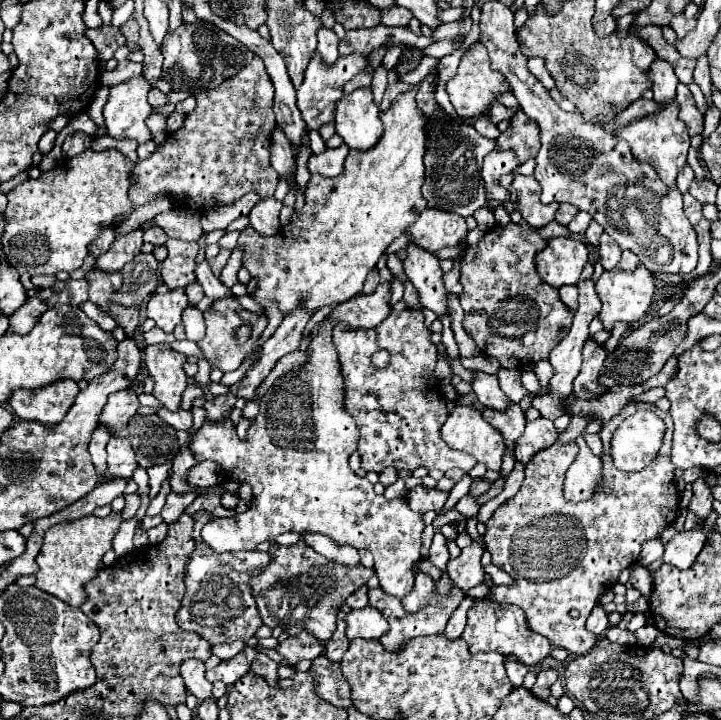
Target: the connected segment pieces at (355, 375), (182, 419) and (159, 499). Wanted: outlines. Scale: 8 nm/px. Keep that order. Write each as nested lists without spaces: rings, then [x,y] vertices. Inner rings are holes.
[[[404,309],[400,311],[400,315],[390,313],[380,325],[372,329],[352,331],[340,323],[334,327],[334,347],[338,351],[340,365],[342,365],[346,411],[356,419],[356,425],[360,429],[358,453],[362,455],[362,469],[366,469],[368,473],[370,471],[382,473],[386,467],[394,467],[396,471],[400,469],[414,471],[416,467],[448,471],[458,467],[468,473],[476,465],[476,461],[468,453],[452,451],[444,441],[440,441],[440,427],[448,417],[448,409],[434,377],[438,349],[430,341],[430,331],[426,329],[424,315],[420,311]],[[380,349],[386,349],[390,353],[390,361],[384,369],[376,369],[372,365],[372,355]]]
[[[160,409],[158,411],[158,417],[162,419],[162,421],[166,421],[168,425],[172,425],[174,429],[184,429],[184,431],[188,431],[190,427],[192,427],[192,413],[190,411],[176,411],[176,413],[172,413],[172,411],[168,411],[168,409]]]
[[[170,477],[162,483],[162,489],[160,489],[158,495],[151,500],[149,507],[146,510],[146,515],[155,516],[160,514],[162,508],[166,502],[166,493],[170,491]]]

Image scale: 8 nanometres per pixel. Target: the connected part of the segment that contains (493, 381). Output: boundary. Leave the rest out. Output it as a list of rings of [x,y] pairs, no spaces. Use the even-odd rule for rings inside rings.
[[[476,371],[474,379],[472,379],[472,391],[476,393],[478,401],[484,407],[498,409],[498,411],[504,411],[510,407],[510,399],[500,389],[496,375],[486,375],[482,371]]]

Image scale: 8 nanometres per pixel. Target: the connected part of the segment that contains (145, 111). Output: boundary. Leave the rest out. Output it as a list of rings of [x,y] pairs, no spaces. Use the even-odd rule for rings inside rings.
[[[132,77],[110,87],[108,103],[104,105],[108,135],[116,139],[136,139],[138,143],[146,143],[150,139],[150,131],[144,123],[152,113],[152,107],[148,105],[150,89],[152,85],[144,77]]]

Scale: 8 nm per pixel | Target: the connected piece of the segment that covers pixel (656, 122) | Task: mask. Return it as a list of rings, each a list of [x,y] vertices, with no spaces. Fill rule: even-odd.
[[[672,99],[668,103],[662,103],[660,113],[642,117],[640,121],[634,121],[632,125],[624,125],[624,129],[614,131],[620,139],[628,141],[632,155],[638,161],[646,161],[656,169],[656,173],[666,185],[676,183],[676,175],[684,167],[688,149],[690,149],[690,135],[688,135],[686,125],[678,119],[678,113],[680,113],[680,105],[676,105],[676,99]]]

